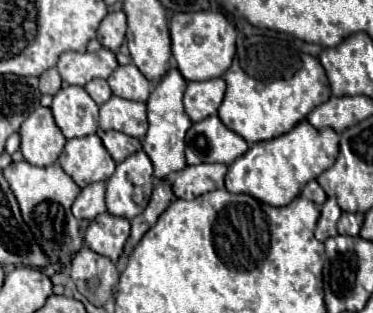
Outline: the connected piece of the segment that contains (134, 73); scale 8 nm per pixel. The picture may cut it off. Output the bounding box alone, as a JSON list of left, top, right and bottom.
[107,64,153,102]

